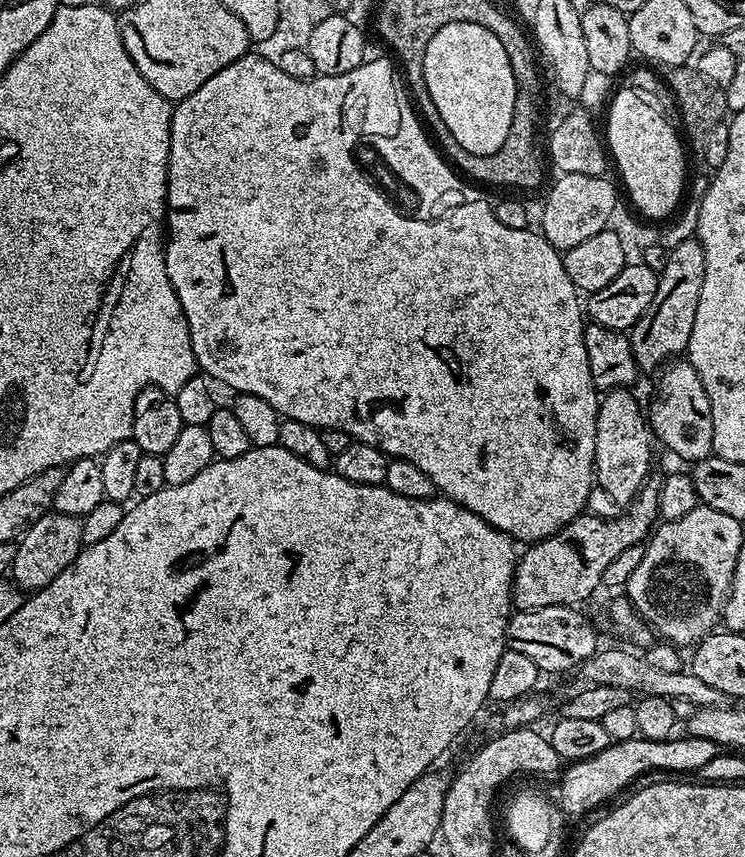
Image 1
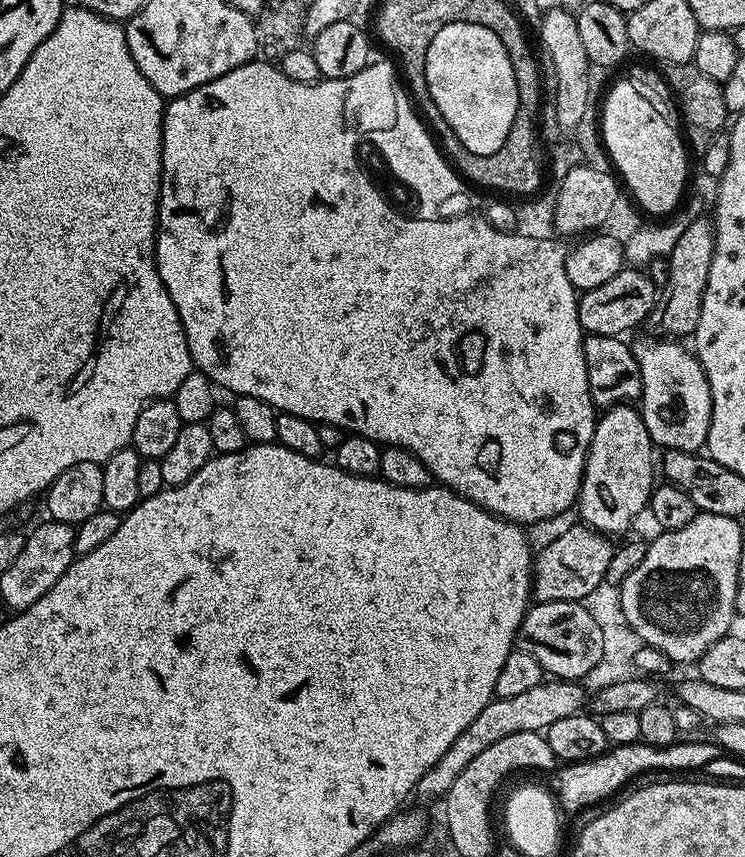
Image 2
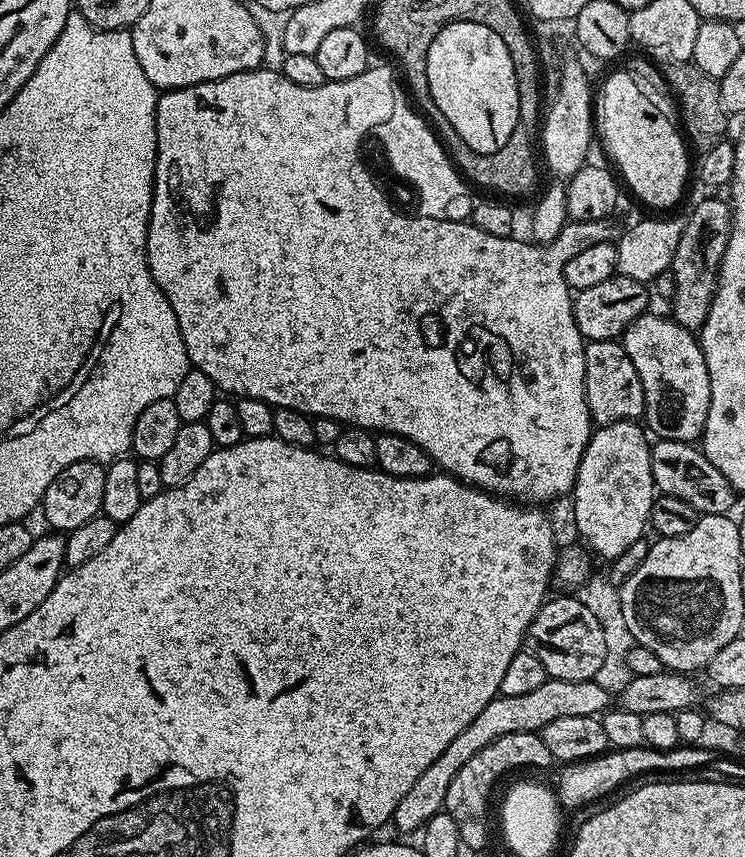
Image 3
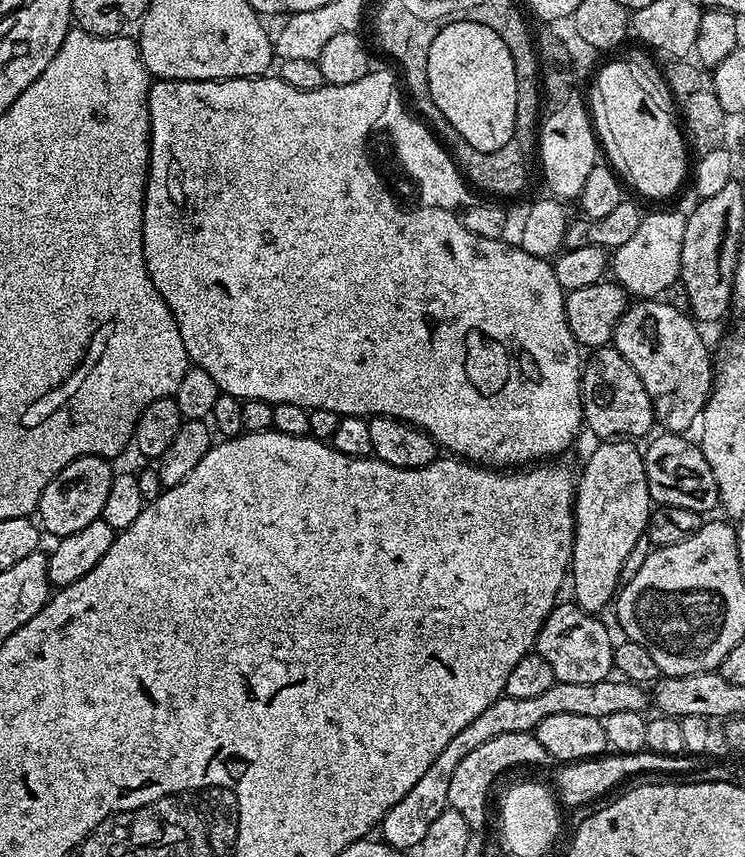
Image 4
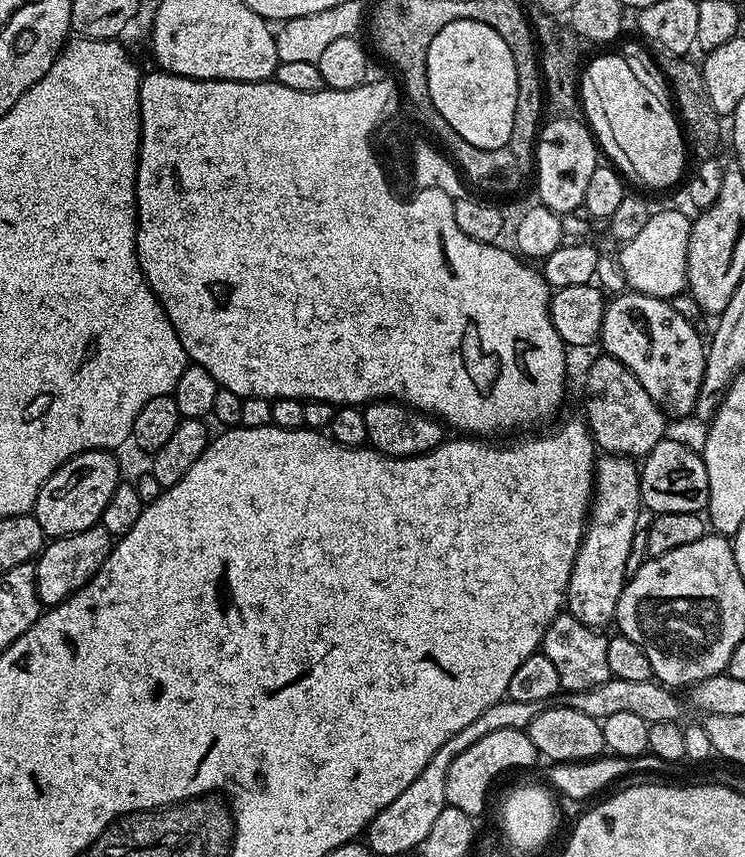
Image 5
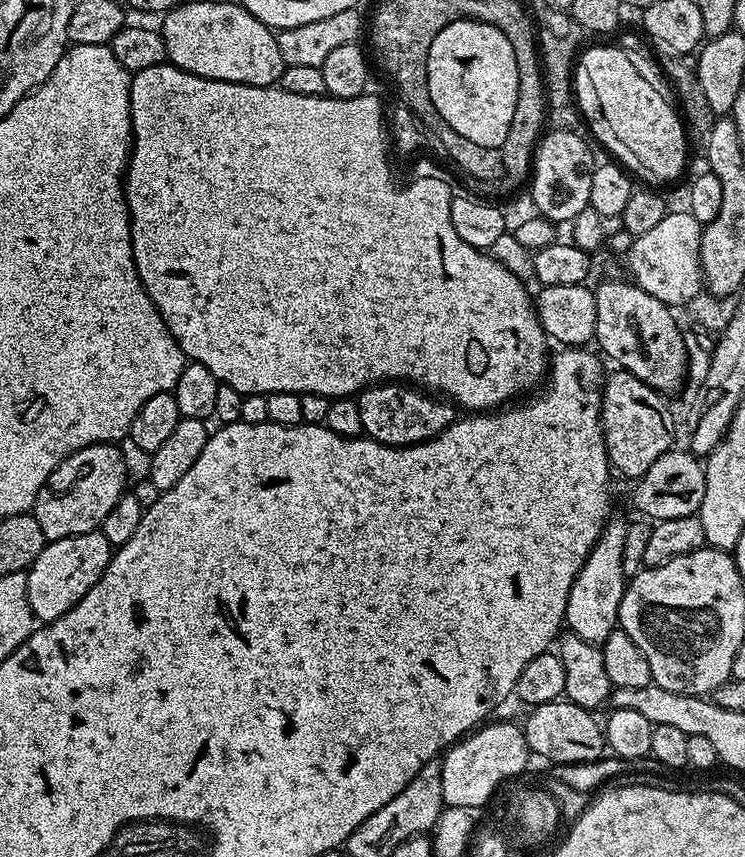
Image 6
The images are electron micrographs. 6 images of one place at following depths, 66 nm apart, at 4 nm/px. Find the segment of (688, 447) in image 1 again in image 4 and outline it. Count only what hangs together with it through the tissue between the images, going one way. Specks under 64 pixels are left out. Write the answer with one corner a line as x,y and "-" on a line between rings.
640,298
629,303
612,336
618,354
642,378
642,386
650,394
655,423
665,432
687,433
687,428
699,421
712,394
714,356
708,353
708,344
699,330
688,312
679,312
660,298

